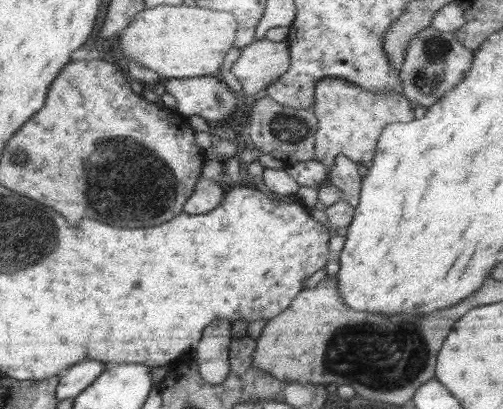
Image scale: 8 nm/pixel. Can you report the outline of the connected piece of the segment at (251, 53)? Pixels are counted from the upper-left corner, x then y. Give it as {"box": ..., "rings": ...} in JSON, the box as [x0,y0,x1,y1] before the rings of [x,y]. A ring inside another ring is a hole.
{"box":[231,39,290,97],"rings":[[[267,39],[247,44],[231,67],[245,97],[255,95],[279,79],[290,66],[289,44]]]}

